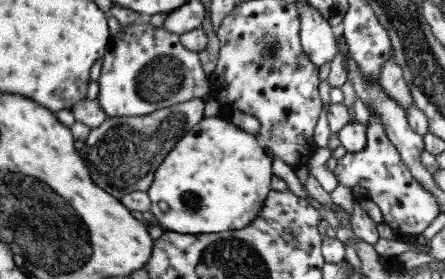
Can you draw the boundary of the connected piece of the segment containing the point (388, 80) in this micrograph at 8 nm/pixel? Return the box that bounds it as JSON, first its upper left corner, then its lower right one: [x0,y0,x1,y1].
[379,58,413,109]

